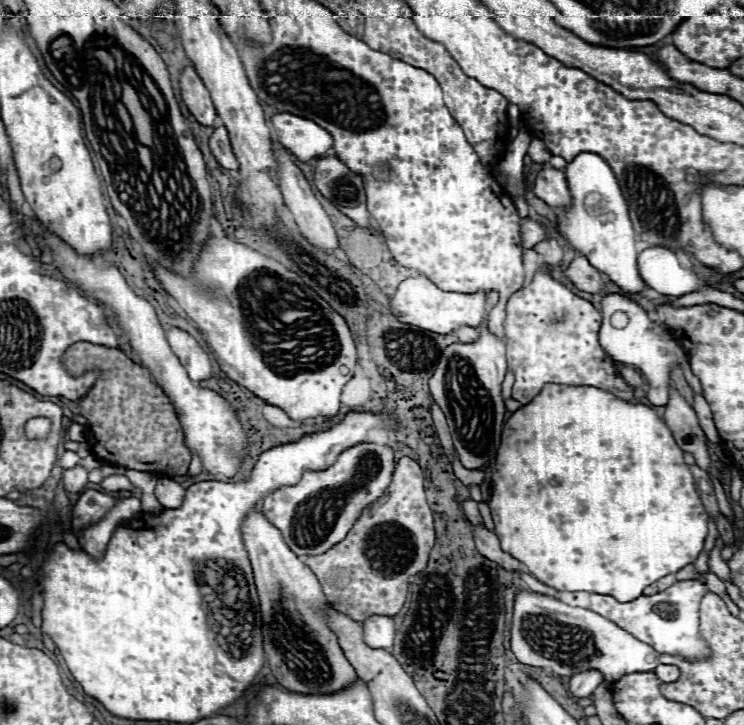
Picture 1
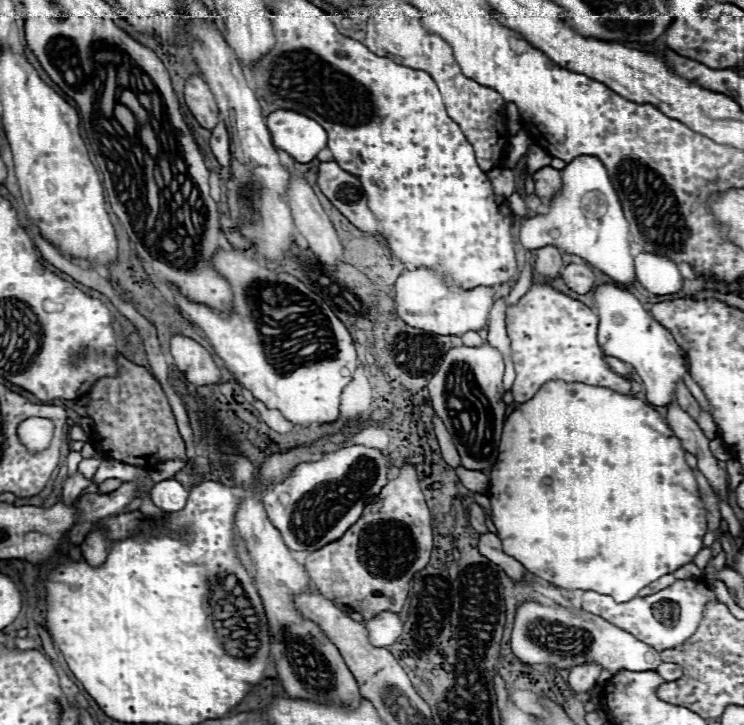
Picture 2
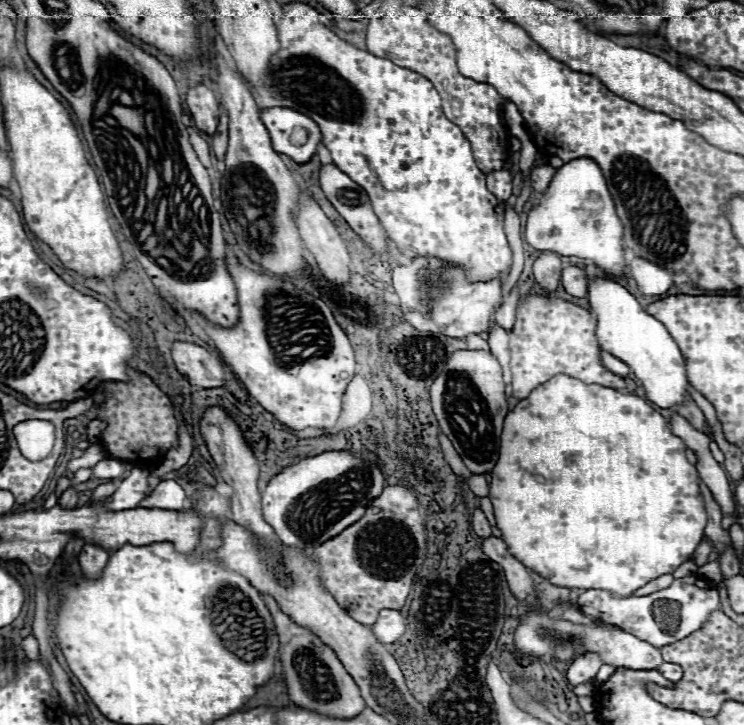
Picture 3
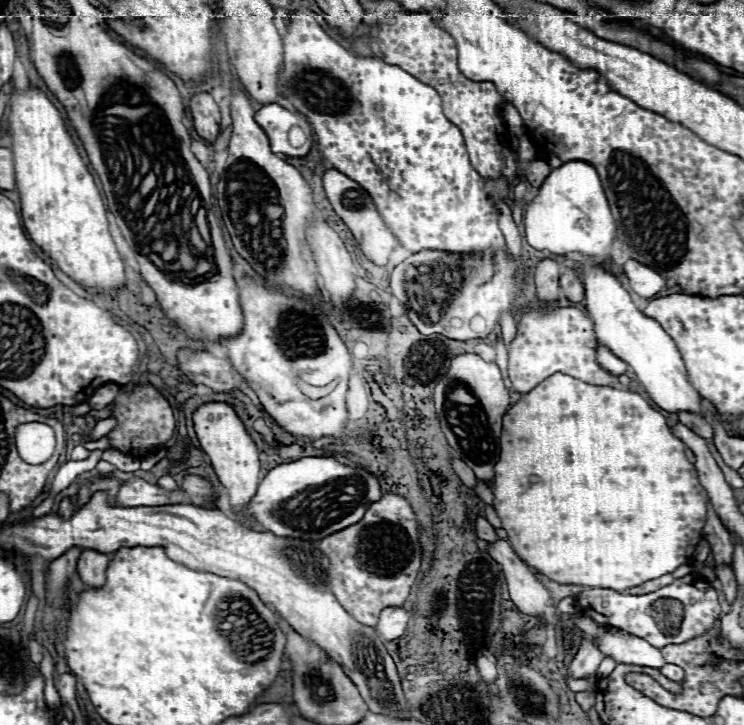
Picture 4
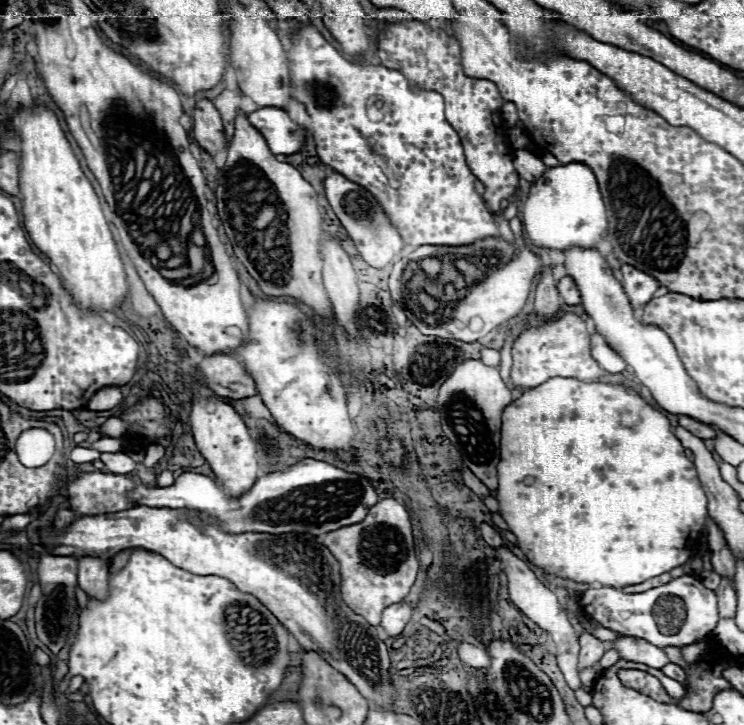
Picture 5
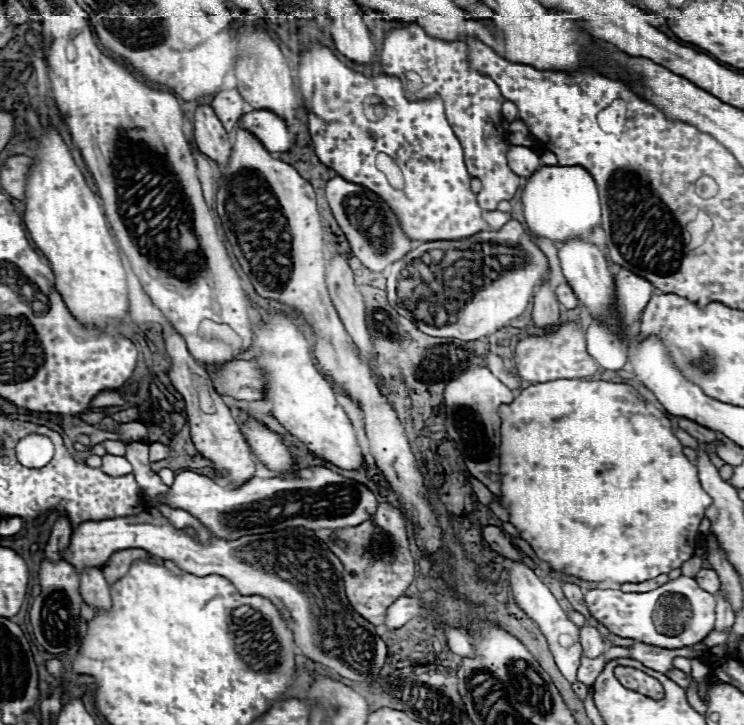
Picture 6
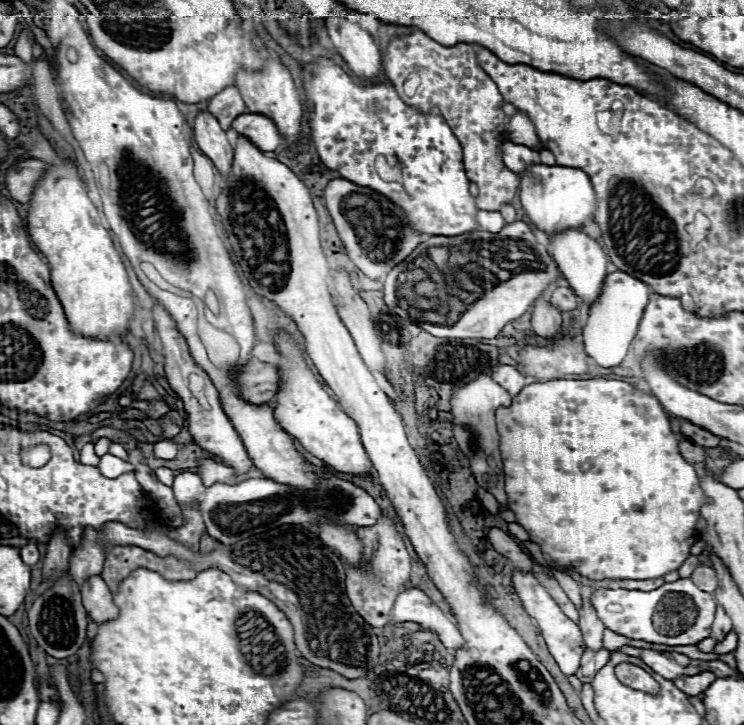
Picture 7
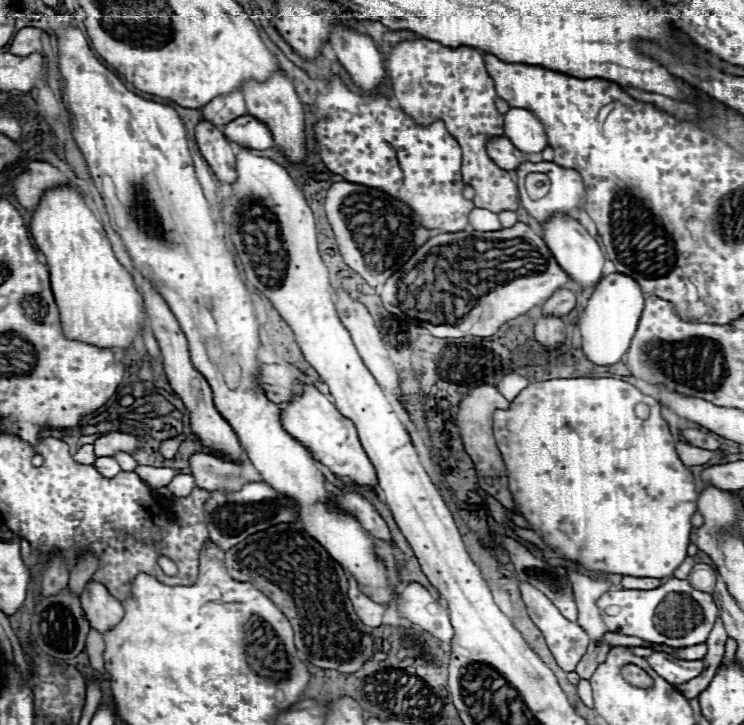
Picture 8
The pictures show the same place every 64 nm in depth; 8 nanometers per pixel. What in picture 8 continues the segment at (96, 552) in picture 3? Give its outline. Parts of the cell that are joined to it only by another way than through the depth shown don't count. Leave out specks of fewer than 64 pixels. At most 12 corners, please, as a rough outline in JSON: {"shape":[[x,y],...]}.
{"shape":[[88,582],[80,600],[90,626],[110,630],[124,616],[104,584]]}

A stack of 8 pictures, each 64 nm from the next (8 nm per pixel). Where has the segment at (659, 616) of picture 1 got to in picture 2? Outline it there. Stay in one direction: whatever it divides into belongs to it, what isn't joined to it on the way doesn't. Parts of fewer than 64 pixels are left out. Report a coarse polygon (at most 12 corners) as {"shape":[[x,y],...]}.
{"shape":[[676,580],[618,604],[586,592],[582,610],[662,650],[696,632],[702,580]]}

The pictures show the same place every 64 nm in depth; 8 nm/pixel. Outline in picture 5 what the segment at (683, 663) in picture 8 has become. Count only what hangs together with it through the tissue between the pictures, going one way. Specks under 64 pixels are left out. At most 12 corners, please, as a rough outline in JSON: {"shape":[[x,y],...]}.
{"shape":[[642,638],[610,642],[622,660],[652,668],[668,664],[666,652]]}

